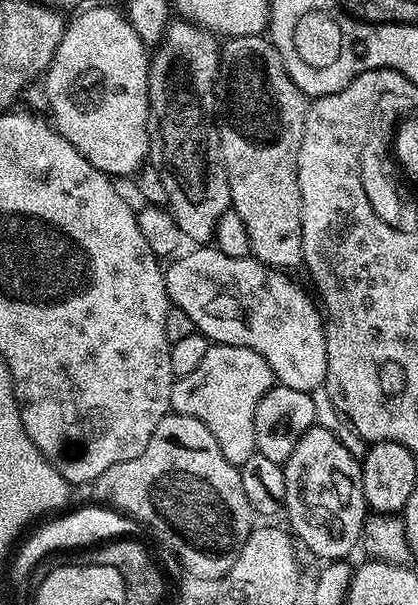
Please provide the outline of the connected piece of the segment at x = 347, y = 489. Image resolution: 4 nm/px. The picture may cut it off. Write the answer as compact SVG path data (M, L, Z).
M315 424L315 425L311 426L309 432L306 433L305 436L303 438L301 438L301 440L298 441L298 443L296 444L296 448L292 452L292 456L288 456L288 460L282 466L282 471L284 472L284 492L286 493L286 504L284 507L284 514L285 514L285 517L287 517L287 516L290 517L290 526L291 527L289 526L289 529L292 531L292 534L293 534L292 529L294 529L295 536L298 537L299 540L302 541L303 544L306 545L307 548L310 549L311 552L315 554L316 557L322 558L321 560L346 560L346 559L349 559L351 557L349 554L353 552L354 545L356 545L357 542L361 540L361 538L364 538L364 527L367 525L367 522L368 522L368 507L366 505L366 497L364 496L364 488L362 487L362 464L361 464L361 461L359 461L359 459L357 459L357 458L354 458L352 456L352 452L348 452L348 448L344 448L344 444L340 444L340 440L336 440L336 436L332 432L328 432L322 426Z

